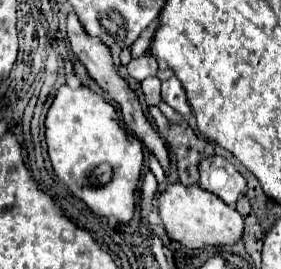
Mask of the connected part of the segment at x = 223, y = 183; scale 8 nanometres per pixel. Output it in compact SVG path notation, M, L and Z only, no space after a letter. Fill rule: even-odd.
M212 156L200 164L200 186L234 206L246 188L246 180L226 158Z

